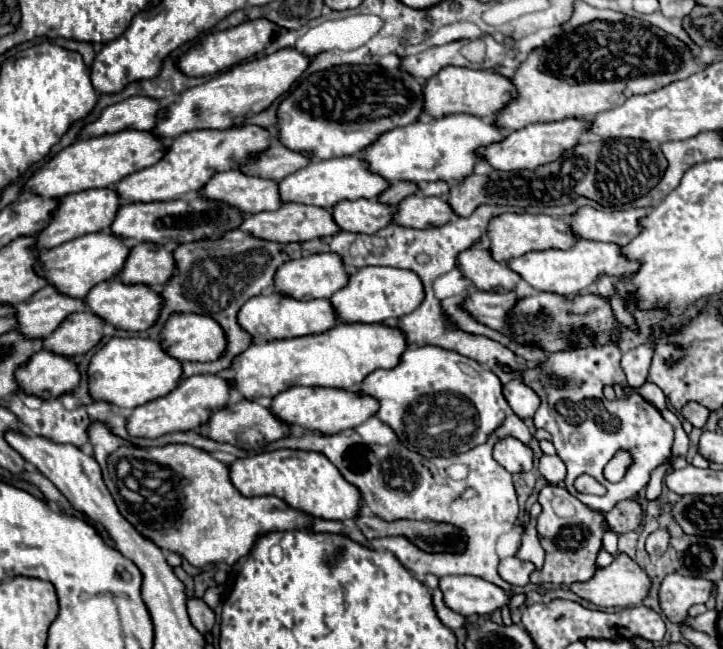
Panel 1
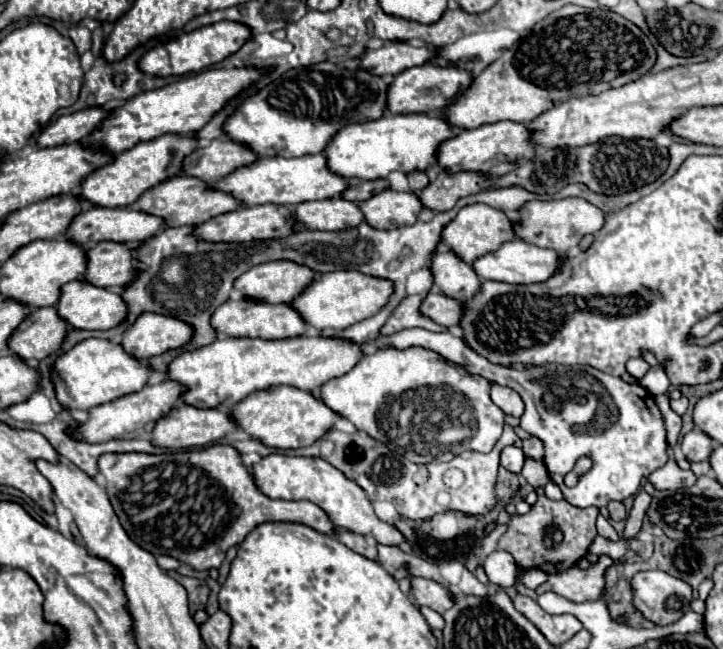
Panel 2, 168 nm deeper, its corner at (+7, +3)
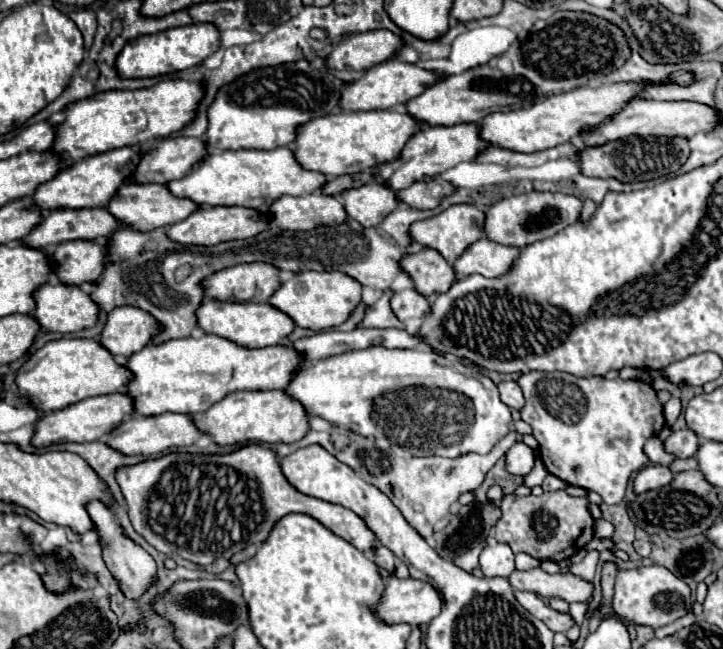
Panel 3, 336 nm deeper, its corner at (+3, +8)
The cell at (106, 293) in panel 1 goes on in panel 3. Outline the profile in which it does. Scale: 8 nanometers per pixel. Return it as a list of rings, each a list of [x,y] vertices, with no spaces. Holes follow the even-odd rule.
[[[47,282],[33,292],[33,300],[35,300],[35,310],[31,312],[31,316],[47,332],[61,332],[61,334],[79,332],[97,322],[97,314],[99,314],[97,304],[89,298],[89,294],[81,292],[77,286],[67,286],[61,282],[53,282],[53,284]]]

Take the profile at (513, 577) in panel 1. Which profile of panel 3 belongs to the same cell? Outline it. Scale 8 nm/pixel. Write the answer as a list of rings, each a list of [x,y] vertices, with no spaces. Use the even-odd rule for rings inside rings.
[[[507,544],[487,546],[479,556],[479,564],[481,564],[481,570],[483,570],[485,576],[503,576],[503,578],[507,578],[515,570],[513,552]]]

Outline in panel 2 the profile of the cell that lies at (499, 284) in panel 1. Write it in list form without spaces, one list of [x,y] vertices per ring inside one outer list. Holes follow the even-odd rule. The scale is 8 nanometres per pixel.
[[[453,251],[435,253],[431,259],[431,271],[435,275],[435,285],[449,297],[459,301],[469,301],[481,291],[481,279],[473,273],[473,267],[461,261]]]

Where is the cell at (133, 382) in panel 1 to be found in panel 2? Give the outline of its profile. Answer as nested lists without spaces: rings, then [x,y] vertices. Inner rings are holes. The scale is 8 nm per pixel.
[[[85,339],[57,359],[53,381],[57,381],[57,375],[63,379],[63,383],[55,385],[57,399],[65,409],[75,411],[91,409],[93,405],[103,405],[105,401],[115,401],[125,393],[137,393],[137,389],[143,389],[147,385],[151,373],[153,369],[149,365],[143,365],[137,357],[129,357],[129,353],[121,349],[121,343],[107,339]]]

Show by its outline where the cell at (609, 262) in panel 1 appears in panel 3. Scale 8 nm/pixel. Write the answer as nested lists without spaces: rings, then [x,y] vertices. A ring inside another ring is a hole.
[[[481,238],[465,248],[465,252],[453,262],[453,270],[457,276],[481,274],[485,278],[497,278],[511,268],[517,254],[517,248],[505,248]]]

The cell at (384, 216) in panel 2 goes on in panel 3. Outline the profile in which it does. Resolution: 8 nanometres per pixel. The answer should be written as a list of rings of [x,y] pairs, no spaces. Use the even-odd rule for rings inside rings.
[[[369,182],[361,188],[341,192],[339,200],[343,202],[347,216],[357,220],[365,228],[379,224],[397,206],[395,192],[377,182]]]

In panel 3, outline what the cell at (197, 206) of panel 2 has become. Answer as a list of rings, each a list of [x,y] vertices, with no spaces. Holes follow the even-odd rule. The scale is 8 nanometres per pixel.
[[[123,184],[117,188],[115,196],[105,206],[109,214],[115,216],[115,220],[127,228],[133,228],[137,232],[151,232],[159,226],[171,226],[175,222],[185,220],[193,210],[199,206],[185,198],[175,198],[163,184]]]

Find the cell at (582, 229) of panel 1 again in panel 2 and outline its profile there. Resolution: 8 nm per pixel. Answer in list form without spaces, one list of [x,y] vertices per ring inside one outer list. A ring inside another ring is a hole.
[[[567,197],[559,201],[533,201],[527,203],[519,213],[521,217],[515,219],[515,235],[537,247],[547,247],[555,251],[575,249],[587,233],[597,235],[597,229],[605,225],[605,213],[579,197]]]

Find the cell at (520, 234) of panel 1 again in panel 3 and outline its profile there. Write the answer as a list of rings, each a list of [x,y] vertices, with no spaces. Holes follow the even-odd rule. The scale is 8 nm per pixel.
[[[457,204],[457,206],[449,206],[445,212],[433,218],[413,222],[409,228],[409,238],[411,242],[441,252],[441,256],[445,256],[447,262],[453,262],[469,244],[483,238],[483,222],[485,222],[485,214],[477,210],[473,204]]]

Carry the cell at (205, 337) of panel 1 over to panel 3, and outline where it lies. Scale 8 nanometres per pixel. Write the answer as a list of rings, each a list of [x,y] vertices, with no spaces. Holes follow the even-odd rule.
[[[125,306],[107,314],[99,344],[113,356],[131,356],[139,352],[151,336],[159,332],[159,324],[141,308]]]

